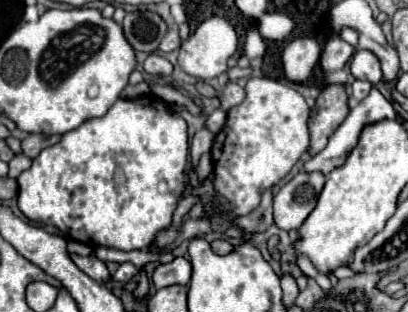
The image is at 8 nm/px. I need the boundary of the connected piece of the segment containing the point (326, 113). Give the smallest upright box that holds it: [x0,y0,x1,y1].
[308,84,348,156]

